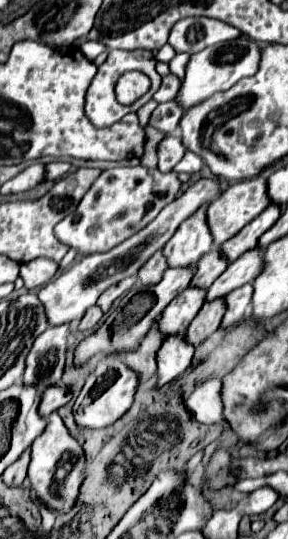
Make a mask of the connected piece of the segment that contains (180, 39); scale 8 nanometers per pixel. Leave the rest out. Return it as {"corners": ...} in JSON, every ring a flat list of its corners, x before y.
{"corners":[[188,17,178,21,172,31,168,43,176,49,176,53,198,53,204,47,232,41,240,35,240,31,228,23,208,17]]}

